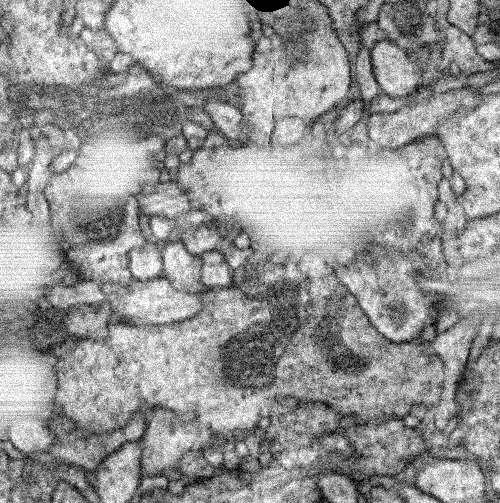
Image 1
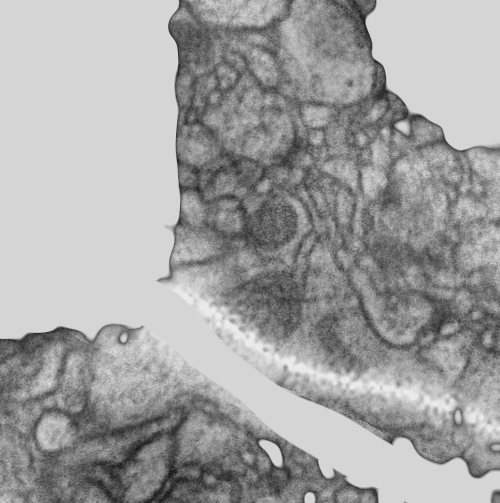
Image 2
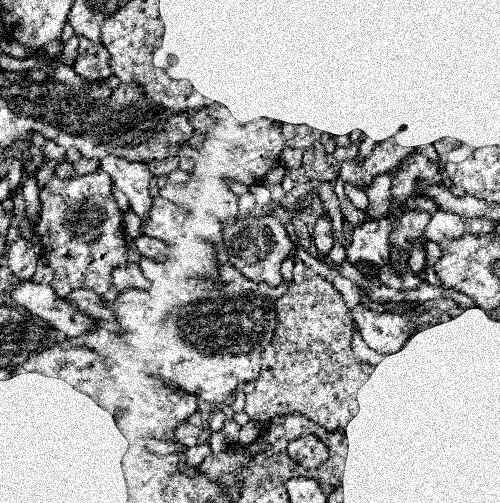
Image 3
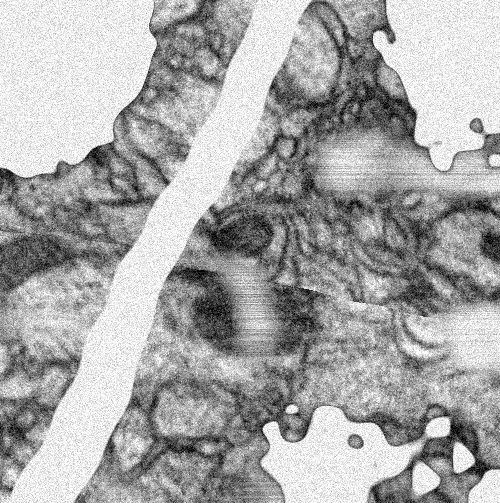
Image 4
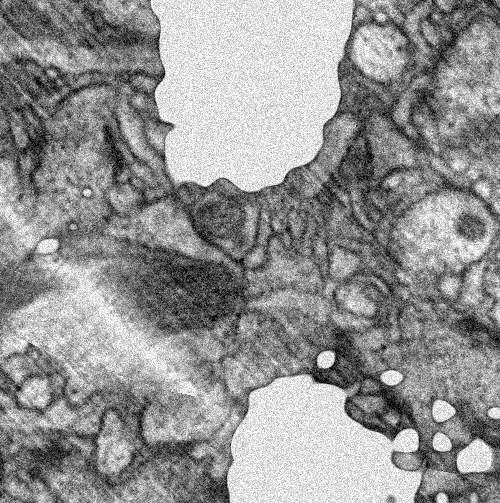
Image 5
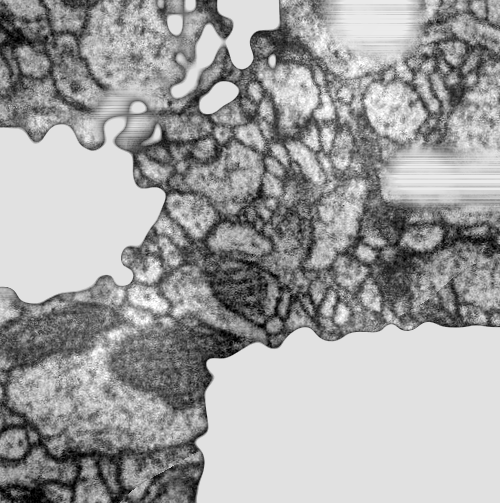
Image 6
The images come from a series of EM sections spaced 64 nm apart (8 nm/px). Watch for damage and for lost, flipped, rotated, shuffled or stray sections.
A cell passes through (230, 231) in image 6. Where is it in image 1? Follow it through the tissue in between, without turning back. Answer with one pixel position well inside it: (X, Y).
(199, 239)

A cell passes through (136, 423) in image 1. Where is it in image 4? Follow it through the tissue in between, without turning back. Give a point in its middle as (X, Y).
(46, 388)

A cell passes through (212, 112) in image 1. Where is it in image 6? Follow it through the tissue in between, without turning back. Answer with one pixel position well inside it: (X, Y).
(250, 135)

